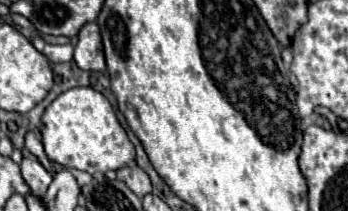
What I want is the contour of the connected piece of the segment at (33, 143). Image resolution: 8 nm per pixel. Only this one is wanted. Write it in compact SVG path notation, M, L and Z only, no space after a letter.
M28 132L25 136L25 147L38 158L48 172L52 172L51 161L44 151L44 147L35 132Z

